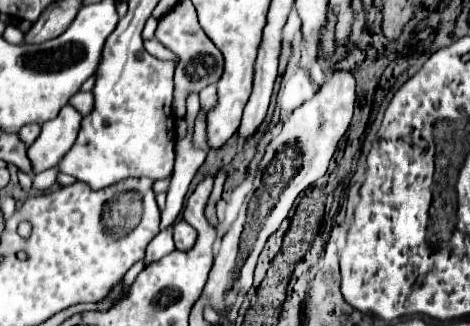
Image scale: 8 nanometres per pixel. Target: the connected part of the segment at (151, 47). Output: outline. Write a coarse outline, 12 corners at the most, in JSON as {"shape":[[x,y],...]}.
{"shape":[[155,38],[145,40],[145,48],[157,58],[175,58],[177,56],[167,50]]}

